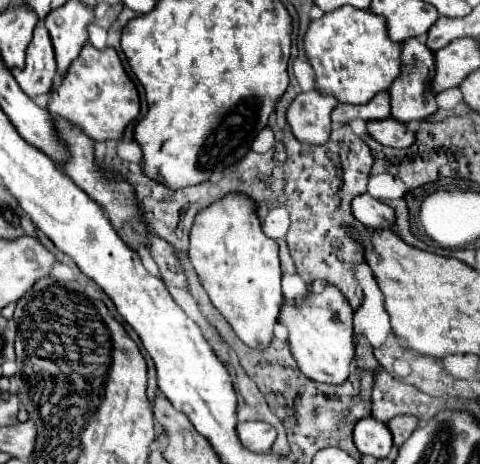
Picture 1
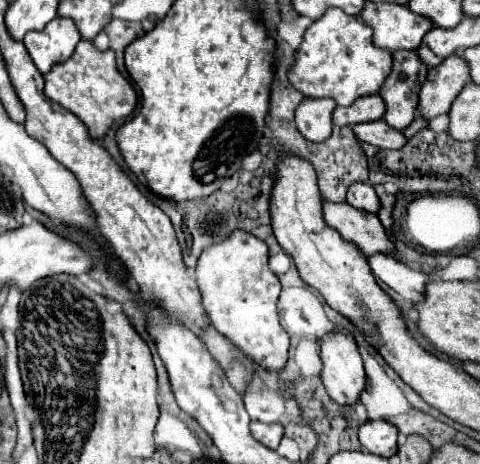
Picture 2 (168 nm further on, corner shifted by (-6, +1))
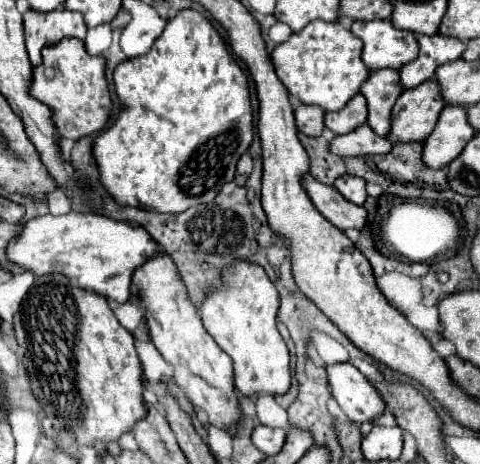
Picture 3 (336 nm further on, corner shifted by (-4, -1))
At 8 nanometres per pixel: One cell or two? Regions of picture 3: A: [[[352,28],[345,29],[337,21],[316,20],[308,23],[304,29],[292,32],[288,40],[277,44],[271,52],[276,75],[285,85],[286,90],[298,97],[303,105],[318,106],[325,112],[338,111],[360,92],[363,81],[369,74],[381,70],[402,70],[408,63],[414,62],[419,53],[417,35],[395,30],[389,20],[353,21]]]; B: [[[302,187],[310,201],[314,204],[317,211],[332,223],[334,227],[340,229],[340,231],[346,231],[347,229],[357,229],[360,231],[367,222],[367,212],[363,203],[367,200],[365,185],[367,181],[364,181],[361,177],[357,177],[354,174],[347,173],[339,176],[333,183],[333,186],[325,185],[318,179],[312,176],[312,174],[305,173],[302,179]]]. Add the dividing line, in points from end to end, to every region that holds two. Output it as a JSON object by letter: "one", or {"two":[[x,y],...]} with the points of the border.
{"A":{"two":[[349,30],[362,44],[359,57],[363,67],[369,73]]},"B":{"two":[[333,185],[347,200],[362,206]]}}

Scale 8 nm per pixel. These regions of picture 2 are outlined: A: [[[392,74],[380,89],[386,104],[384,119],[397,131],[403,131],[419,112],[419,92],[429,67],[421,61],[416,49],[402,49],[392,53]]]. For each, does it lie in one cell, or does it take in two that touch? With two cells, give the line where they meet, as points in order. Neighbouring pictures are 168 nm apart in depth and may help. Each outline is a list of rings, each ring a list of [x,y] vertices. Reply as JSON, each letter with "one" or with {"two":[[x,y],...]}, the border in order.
{"A":"one"}

